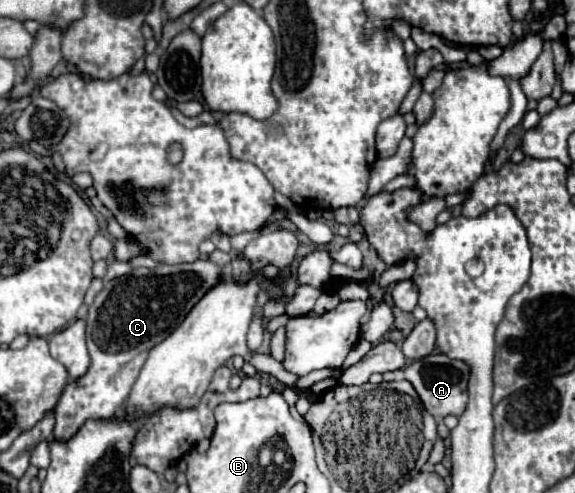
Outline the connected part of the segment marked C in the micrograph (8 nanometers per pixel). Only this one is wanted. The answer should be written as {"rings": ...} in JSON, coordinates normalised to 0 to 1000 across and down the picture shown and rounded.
{"rings":[[[336,529],[336,533],[315,533],[315,538],[273,538],[270,546],[238,542],[224,558],[214,558],[200,570],[186,570],[179,590],[169,594],[162,619],[155,623],[151,639],[151,708],[158,720],[158,740],[151,757],[130,773],[123,773],[110,801],[103,805],[103,817],[96,826],[96,874],[92,886],[103,895],[120,890],[151,850],[190,850],[197,846],[224,805],[231,777],[238,773],[238,761],[256,728],[256,716],[280,696],[290,680],[304,671],[304,663],[322,647],[322,639],[336,627],[336,619],[384,566],[388,546],[367,529]]]}

